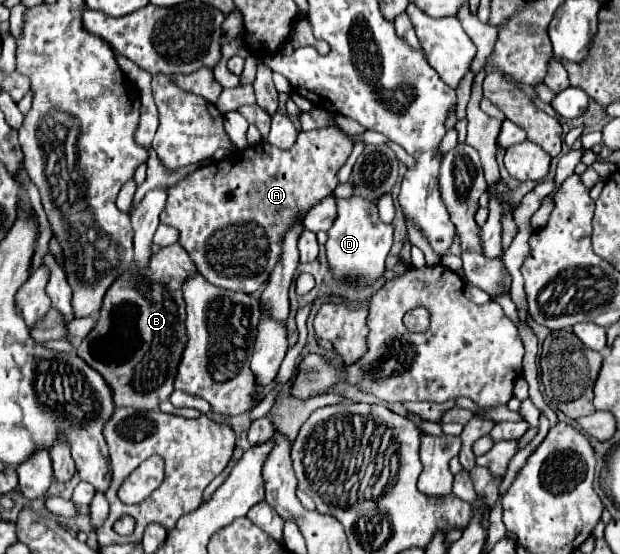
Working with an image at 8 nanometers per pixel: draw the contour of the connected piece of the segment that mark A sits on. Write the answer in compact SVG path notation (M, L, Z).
M244 105L238 107L238 113L248 123L254 123L258 131L262 131L262 143L234 151L222 161L204 165L178 185L170 187L166 207L160 213L160 221L180 231L178 243L188 251L198 273L202 273L212 285L252 295L260 285L268 281L270 271L280 257L282 235L290 227L292 217L296 213L306 213L336 189L336 173L348 159L352 141L338 127L322 127L314 131L300 131L292 149L282 151L266 141L266 133L270 131L270 115L264 109L258 105Z

